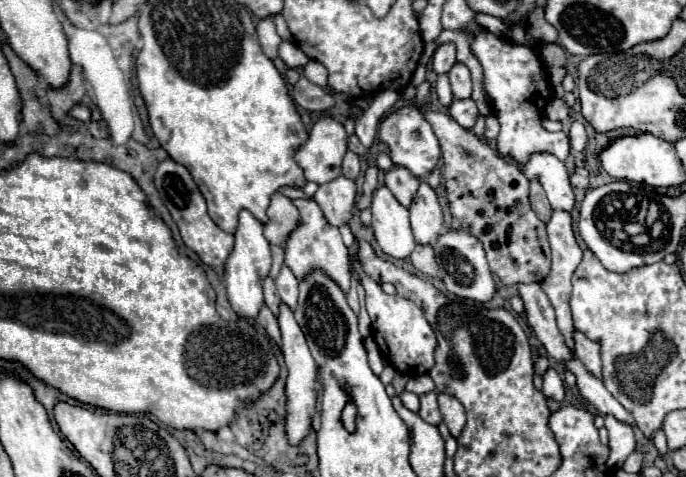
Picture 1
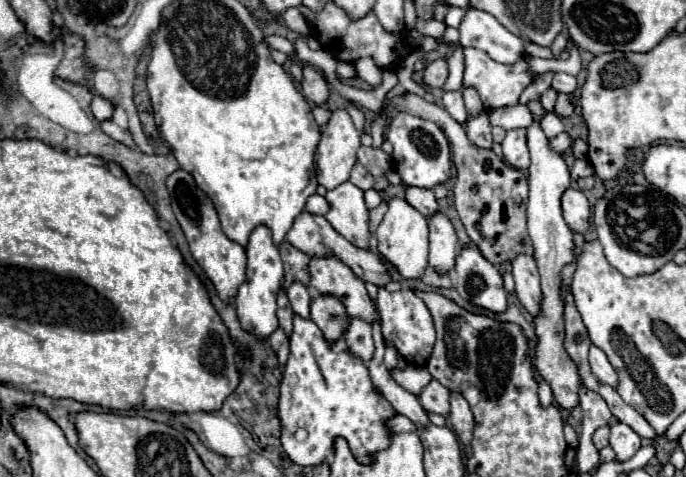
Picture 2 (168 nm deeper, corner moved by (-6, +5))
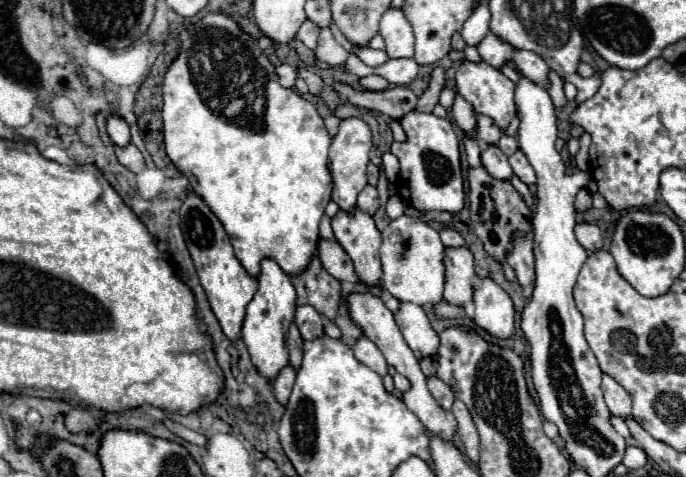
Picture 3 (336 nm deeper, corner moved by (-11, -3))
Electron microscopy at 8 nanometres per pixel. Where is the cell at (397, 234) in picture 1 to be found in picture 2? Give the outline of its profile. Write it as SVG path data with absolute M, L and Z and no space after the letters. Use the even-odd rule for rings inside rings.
M392 197L388 201L388 211L376 231L376 239L380 255L390 261L404 279L416 279L422 275L424 267L428 265L428 223L426 217L416 211L406 199Z

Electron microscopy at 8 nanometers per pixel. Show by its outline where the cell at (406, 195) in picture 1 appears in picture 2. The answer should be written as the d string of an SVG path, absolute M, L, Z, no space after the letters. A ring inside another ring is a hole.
M404 187L404 189L406 189L406 201L414 209L418 209L424 217L430 217L438 211L438 203L432 189L422 189L422 187Z

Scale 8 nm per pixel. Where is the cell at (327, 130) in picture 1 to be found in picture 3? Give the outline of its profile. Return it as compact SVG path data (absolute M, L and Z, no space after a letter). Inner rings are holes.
M359 117L343 119L339 125L339 133L333 137L329 147L329 171L333 175L333 201L345 211L353 213L357 195L367 185L367 165L369 165L369 151L373 147L373 137L369 125Z

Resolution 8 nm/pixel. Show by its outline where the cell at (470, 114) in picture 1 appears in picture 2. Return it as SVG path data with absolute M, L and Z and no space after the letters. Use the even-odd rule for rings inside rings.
M482 111L482 115L470 115L464 123L468 139L478 147L490 147L492 145L492 127L488 121L488 113Z

